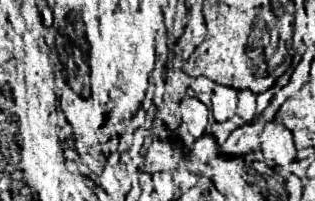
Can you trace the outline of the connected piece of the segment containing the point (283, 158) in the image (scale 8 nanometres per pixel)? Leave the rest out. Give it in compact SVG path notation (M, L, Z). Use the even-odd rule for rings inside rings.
M268 123L262 133L262 151L266 159L276 165L288 165L296 161L298 147L292 141L292 133L282 123Z

